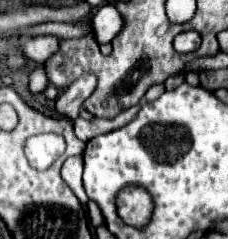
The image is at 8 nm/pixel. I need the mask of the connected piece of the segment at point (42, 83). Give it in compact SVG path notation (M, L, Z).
M42 64L30 72L28 90L30 90L34 96L36 96L36 94L40 94L40 92L44 92L48 84L50 84L50 80L48 80L48 76L46 76L46 70L44 70L44 66L42 66Z

